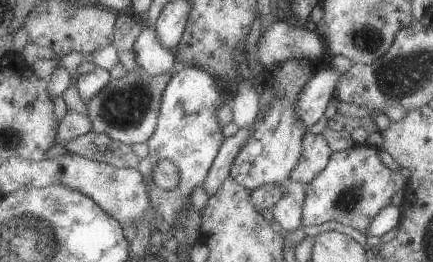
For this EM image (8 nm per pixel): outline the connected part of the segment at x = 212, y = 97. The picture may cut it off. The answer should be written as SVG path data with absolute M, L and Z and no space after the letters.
M185 66L177 73L171 76L167 81L163 95L161 95L161 107L157 115L157 123L153 135L146 141L150 162L154 166L159 159L171 161L177 171L179 171L179 180L173 189L165 190L157 187L150 176L145 178L144 183L148 190L148 199L153 206L155 213L161 215L161 219L166 221L172 228L175 227L175 219L183 215L185 199L189 199L193 187L201 186L209 167L223 139L223 127L217 123L216 110L225 104L222 101L222 94L234 93L234 88L228 91L225 85L215 81L209 73L203 69L193 66Z

